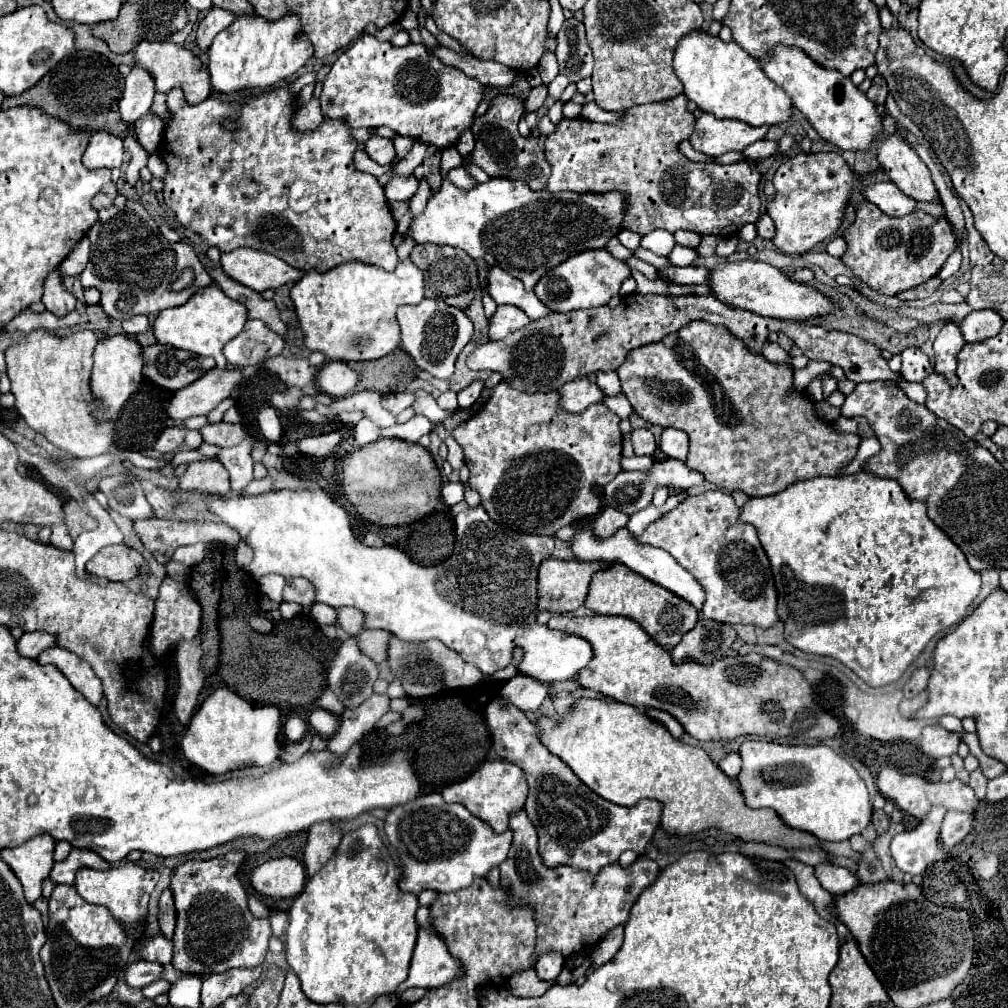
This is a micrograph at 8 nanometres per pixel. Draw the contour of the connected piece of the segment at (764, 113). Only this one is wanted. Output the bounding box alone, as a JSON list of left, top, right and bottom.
[674,29,792,127]

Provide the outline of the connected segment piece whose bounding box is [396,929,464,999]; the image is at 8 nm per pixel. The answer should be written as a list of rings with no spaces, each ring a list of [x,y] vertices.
[[[420,929],[414,957],[410,963],[410,975],[396,989],[398,999],[408,987],[436,989],[440,985],[450,985],[460,975],[464,975],[464,967],[448,953],[444,941],[434,933]]]

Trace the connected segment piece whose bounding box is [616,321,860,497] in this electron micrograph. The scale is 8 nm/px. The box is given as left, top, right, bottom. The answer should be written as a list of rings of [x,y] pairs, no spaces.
[[[690,321],[662,341],[632,349],[626,361],[616,369],[624,395],[634,411],[660,427],[676,427],[688,433],[690,453],[686,463],[700,471],[706,481],[724,491],[740,489],[750,497],[774,495],[794,481],[820,475],[836,475],[860,445],[860,435],[838,433],[816,415],[814,401],[806,391],[794,389],[794,373],[786,365],[770,363],[762,353],[752,353],[744,341],[732,337],[724,325],[708,325],[708,321]]]

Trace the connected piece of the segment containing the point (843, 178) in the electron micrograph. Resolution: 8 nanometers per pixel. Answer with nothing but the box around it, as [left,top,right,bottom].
[766,153,860,255]

